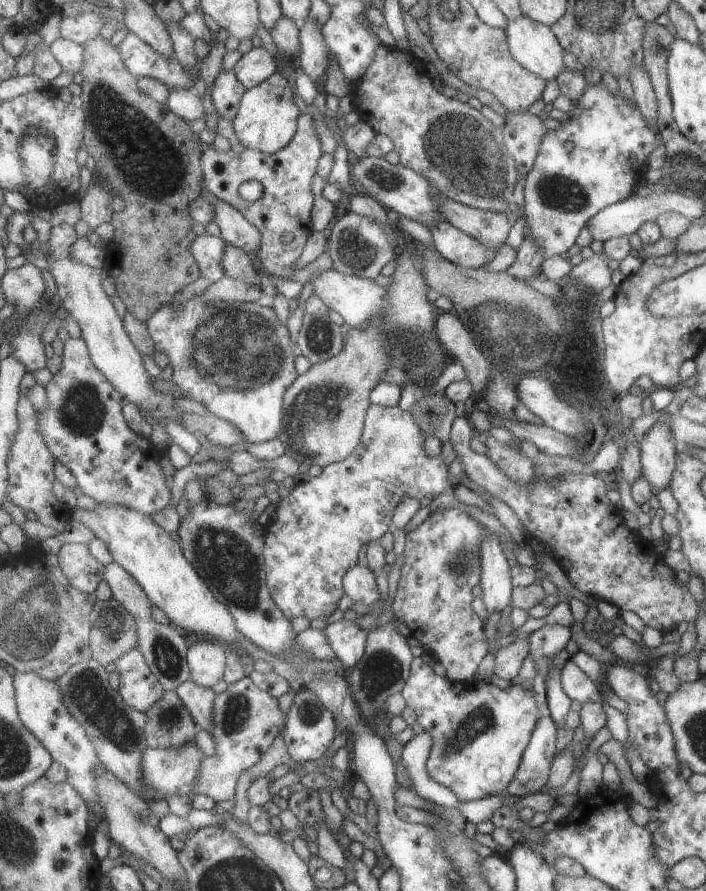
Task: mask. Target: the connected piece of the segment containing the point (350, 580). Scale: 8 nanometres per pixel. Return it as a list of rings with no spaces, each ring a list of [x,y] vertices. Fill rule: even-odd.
[[[364,561],[345,574],[344,588],[349,598],[353,598],[355,602],[359,601],[366,606],[381,598],[379,586],[377,586],[377,575]]]

